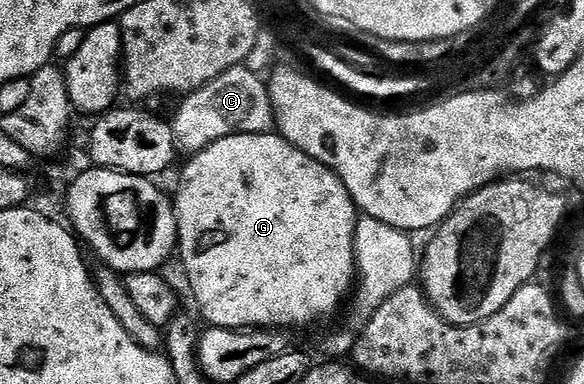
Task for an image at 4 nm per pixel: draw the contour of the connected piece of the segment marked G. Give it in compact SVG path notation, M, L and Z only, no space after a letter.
M240 133L233 139L220 140L212 144L211 147L203 149L195 153L191 157L192 160L184 168L184 173L180 176L180 189L174 192L174 203L176 206L176 217L178 218L178 260L184 263L184 272L188 275L188 284L192 287L192 296L196 299L196 304L200 308L204 308L204 312L208 316L212 316L210 320L213 328L239 328L241 330L288 330L291 324L310 324L314 320L320 320L323 316L328 316L336 307L339 306L340 300L345 300L350 294L350 285L357 279L356 271L356 255L354 254L354 230L356 229L356 221L358 219L358 209L355 204L350 202L348 191L344 189L340 181L335 179L331 172L327 171L322 164L317 164L314 158L301 154L297 148L292 147L292 143L283 138L275 138L270 140L269 133Z

